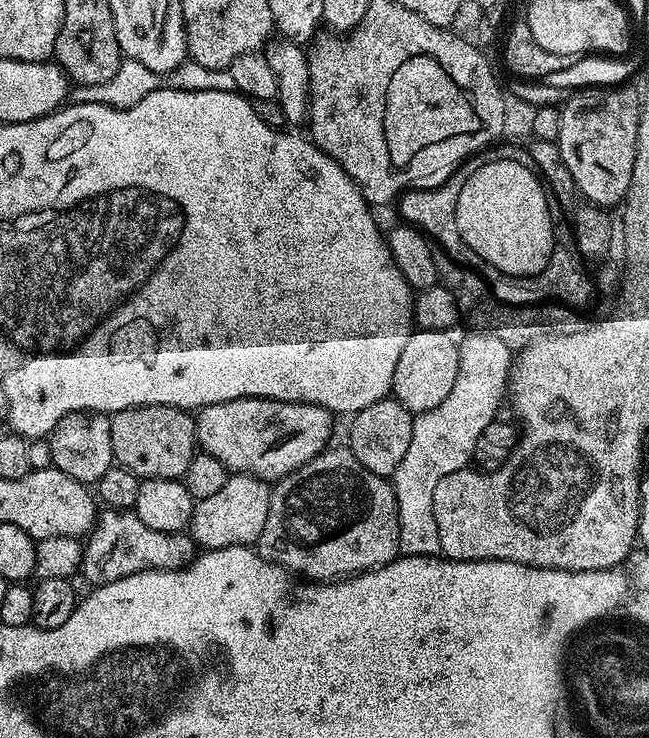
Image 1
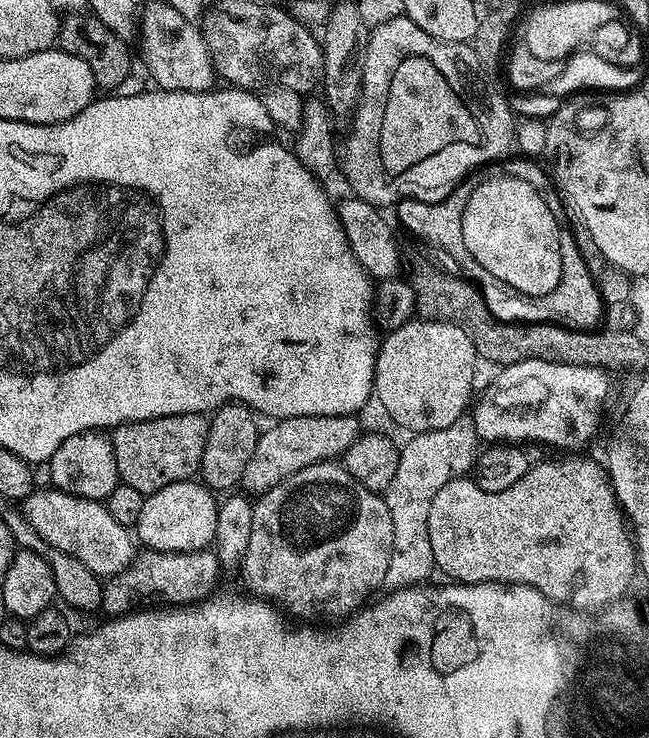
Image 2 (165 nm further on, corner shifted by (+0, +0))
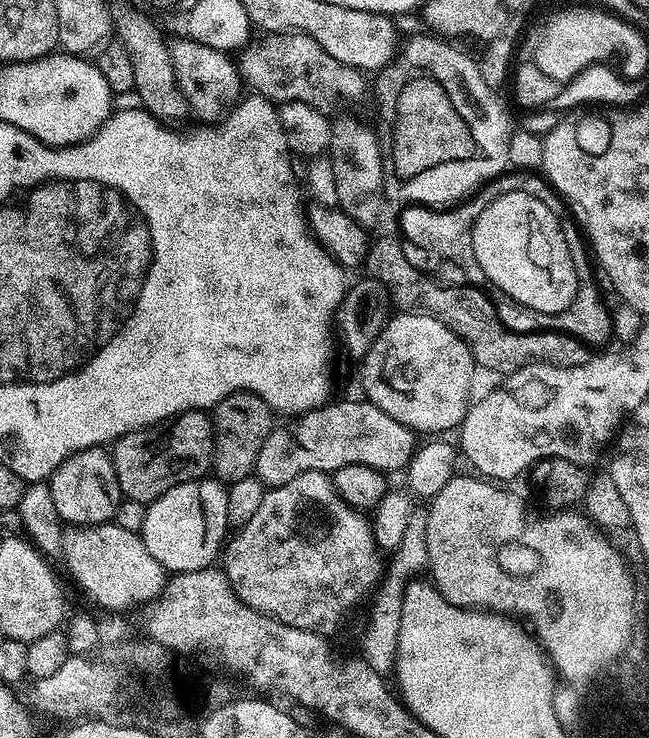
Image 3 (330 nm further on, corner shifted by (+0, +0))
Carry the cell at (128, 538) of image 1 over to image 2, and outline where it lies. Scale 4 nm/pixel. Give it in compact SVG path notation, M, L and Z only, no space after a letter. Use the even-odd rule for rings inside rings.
M144 550L133 559L131 565L123 568L118 574L107 577L103 581L103 588L101 590L101 604L100 608L103 611L108 611L109 617L115 618L123 616L135 609L143 600L152 600L148 602L163 602L168 606L183 606L185 604L192 604L199 602L211 595L216 584L216 579L220 576L222 565L220 557L216 555L215 551L205 550L203 552L154 552L151 550Z

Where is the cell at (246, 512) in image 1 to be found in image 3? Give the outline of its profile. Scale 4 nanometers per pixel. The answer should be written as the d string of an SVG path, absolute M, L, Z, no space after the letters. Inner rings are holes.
M367 398L359 399L333 399L323 408L302 412L289 419L281 428L280 425L273 427L266 442L262 442L255 475L268 488L277 488L303 472L331 474L351 464L385 474L404 470L418 447L417 433L390 418L390 414L374 406Z

